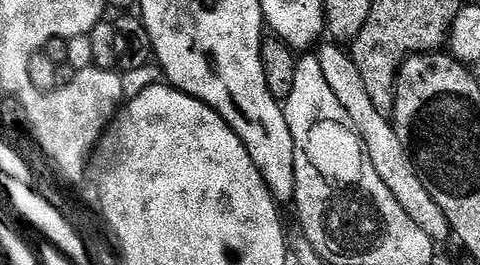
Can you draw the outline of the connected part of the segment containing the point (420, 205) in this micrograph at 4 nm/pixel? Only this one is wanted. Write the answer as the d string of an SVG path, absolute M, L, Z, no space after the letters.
M333 42L328 43L325 46L320 45L318 47L318 50L320 50L317 54L317 60L321 64L322 73L331 89L333 89L333 94L341 102L341 106L350 114L353 128L357 131L359 137L367 143L367 158L371 160L375 172L379 174L379 178L383 180L387 188L393 192L410 218L415 219L421 230L424 230L425 234L431 237L435 243L442 244L448 239L451 240L453 231L447 214L429 196L428 190L420 180L411 158L405 152L404 145L401 144L400 137L397 136L390 119L380 115L377 108L374 107L373 100L370 99L366 91L365 80L362 79L361 72L357 71L356 62L353 61L350 53L347 53L340 45Z

